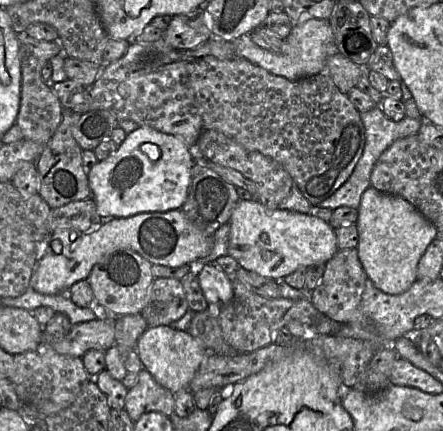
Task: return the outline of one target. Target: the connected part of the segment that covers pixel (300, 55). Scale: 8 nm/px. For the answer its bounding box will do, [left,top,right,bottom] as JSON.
[233,19,337,80]

